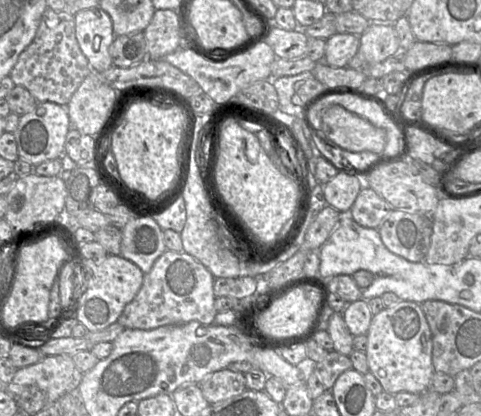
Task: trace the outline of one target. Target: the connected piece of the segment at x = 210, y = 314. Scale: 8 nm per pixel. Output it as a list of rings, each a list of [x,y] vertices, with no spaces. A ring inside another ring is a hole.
[[[166,250],[154,262],[151,270],[144,274],[143,283],[134,299],[128,303],[117,322],[126,329],[150,330],[165,325],[184,324],[190,321],[199,321],[203,324],[212,324],[217,315],[215,308],[216,296],[213,285],[215,277],[196,258],[186,252]]]

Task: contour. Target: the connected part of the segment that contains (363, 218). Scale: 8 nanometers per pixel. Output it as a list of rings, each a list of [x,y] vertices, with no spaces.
[[[365,185],[357,195],[349,215],[363,227],[378,229],[392,210],[398,209],[393,209],[375,191]]]

